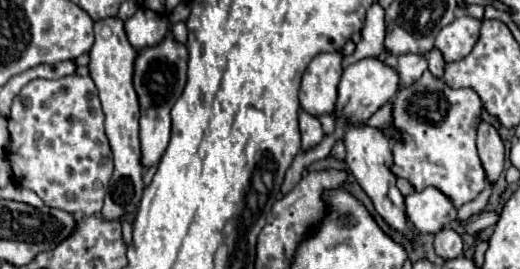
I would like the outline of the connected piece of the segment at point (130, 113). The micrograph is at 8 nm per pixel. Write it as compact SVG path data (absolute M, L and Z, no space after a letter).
M106 17L96 21L94 35L96 35L96 41L90 49L88 71L100 93L102 109L106 115L106 121L104 121L106 135L114 153L114 175L110 179L110 189L102 207L102 215L106 219L120 219L138 207L144 193L144 183L142 183L144 167L140 163L140 141L138 141L140 109L138 109L138 97L132 85L134 61L138 57L138 51L130 45L124 31L124 21L120 17Z

